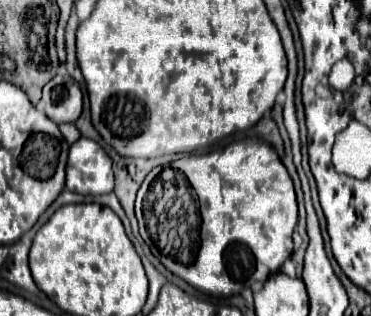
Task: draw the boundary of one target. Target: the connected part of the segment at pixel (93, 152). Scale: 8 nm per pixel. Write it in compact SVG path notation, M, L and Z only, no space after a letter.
M80 137L70 147L66 187L80 195L106 195L114 189L112 159L96 141Z

